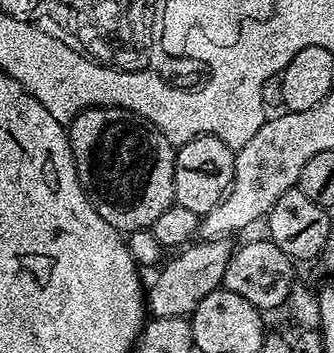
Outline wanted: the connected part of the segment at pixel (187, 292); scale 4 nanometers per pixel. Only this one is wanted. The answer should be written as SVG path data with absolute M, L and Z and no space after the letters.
M220 237L214 241L198 240L196 243L190 243L180 250L176 255L164 262L160 266L157 278L153 281L153 286L147 289L147 309L153 317L189 317L199 303L203 303L203 299L207 299L207 295L211 295L211 291L222 288L225 272L229 260L233 257L235 245L232 240Z

